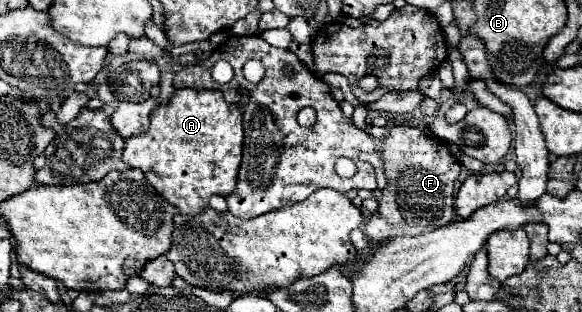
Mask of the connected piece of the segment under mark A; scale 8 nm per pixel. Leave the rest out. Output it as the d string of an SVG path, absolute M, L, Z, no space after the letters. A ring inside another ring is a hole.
M176 89L166 105L158 105L150 115L150 129L138 137L130 137L124 147L124 161L130 167L142 169L150 185L170 205L184 215L198 215L212 195L230 195L236 187L238 167L242 159L242 113L236 105L228 105L220 91Z

